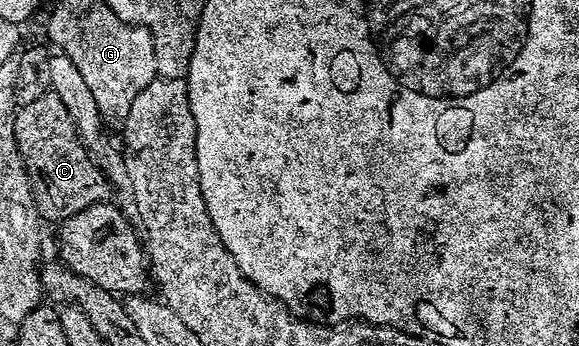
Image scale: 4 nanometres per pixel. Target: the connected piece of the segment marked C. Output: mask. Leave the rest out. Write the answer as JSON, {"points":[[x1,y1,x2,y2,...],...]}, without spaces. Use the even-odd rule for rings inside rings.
{"points":[[53,90,36,98,36,102,19,107,16,114,16,146,32,186,34,209,43,221,67,220,88,206,103,203,111,195,106,175,86,153,64,102,60,102]]}

